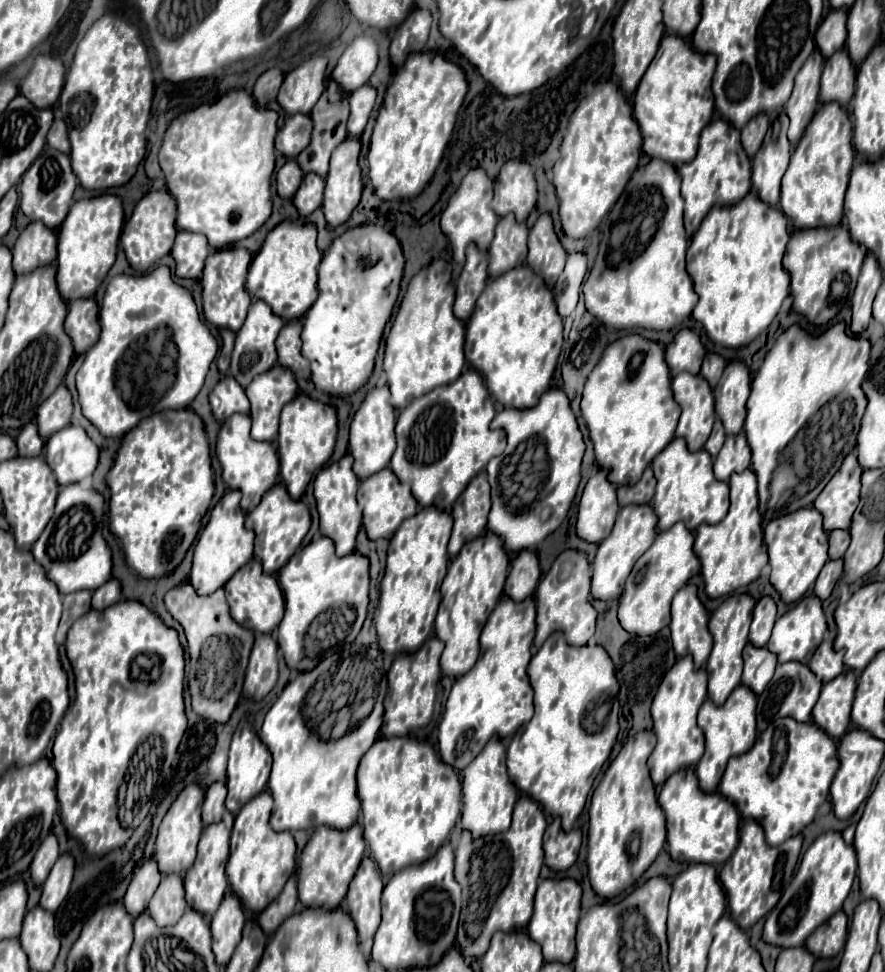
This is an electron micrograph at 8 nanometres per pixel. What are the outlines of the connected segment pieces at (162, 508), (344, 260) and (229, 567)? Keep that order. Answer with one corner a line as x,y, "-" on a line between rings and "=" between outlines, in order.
166,409
146,417
126,433
106,483
110,487
110,529
122,543
128,567
146,579
170,573
192,545
214,495
210,445
202,419
192,409
=
358,225
332,241
318,267
320,297
304,315
302,351
310,361
312,381
332,395
360,389
374,367
382,329
394,313
404,255
398,239
386,227
=
236,489
226,491
210,511
210,519
206,527
198,533
192,555
190,585
196,589
196,593
214,593
224,585
224,581
228,581
228,577
232,577
236,569
240,569
240,565
246,565
250,561
254,549
254,533
244,527
244,517
246,515
240,509
240,493

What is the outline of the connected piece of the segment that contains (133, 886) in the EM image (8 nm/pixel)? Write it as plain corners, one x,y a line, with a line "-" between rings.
148,859
146,863
142,863
136,869
136,873
132,875
132,881
126,889
126,895
124,895
124,907
132,917
138,917
140,913
144,913
160,879
162,879
162,873
154,859

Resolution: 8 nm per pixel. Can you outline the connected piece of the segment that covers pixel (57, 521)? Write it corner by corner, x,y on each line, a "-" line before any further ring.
82,483
66,485
58,495
52,521
42,531
42,537
32,545
32,555
64,595
80,589
94,591
110,579
112,551
102,535
102,509
104,495
100,491
82,487

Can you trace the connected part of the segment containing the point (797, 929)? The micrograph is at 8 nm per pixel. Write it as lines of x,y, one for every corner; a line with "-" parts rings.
828,831
820,835
810,849
804,853
800,867
790,881
788,889
782,893
782,899
776,903
776,909
766,919
764,939
778,947
804,945
806,937
830,915
842,909
842,903
852,887
856,875
856,851
852,845
846,845
842,835

